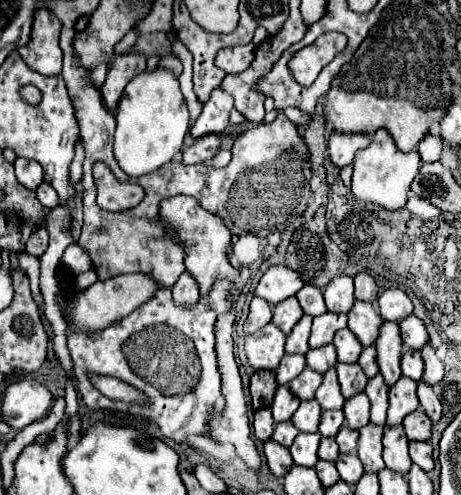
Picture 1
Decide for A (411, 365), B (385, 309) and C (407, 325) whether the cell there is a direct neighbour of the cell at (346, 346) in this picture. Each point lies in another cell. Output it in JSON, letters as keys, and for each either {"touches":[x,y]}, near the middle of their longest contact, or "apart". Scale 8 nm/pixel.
{"A":"apart","B":"apart","C":"apart"}

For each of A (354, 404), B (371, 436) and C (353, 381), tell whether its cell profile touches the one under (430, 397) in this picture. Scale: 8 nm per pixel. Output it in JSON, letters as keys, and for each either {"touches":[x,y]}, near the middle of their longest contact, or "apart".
{"A":"apart","B":"apart","C":"apart"}

